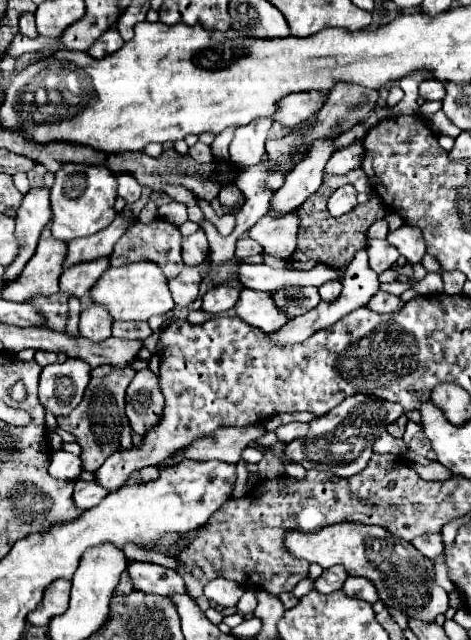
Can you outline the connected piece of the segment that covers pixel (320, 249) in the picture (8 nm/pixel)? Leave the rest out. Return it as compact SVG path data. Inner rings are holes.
M353 169L345 175L325 177L321 189L315 195L311 195L297 211L293 211L299 217L299 233L297 233L297 249L291 255L291 259L285 261L289 267L293 267L293 269L311 269L317 261L333 265L333 267L345 267L359 249L365 249L365 243L367 243L365 233L367 233L369 225L375 219L379 219L387 213L381 199L375 195L371 201L367 201L363 205L357 205L353 211L345 213L343 217L333 217L327 211L327 199L333 195L333 191L339 189L341 185L355 183L363 175L365 175L363 169Z

